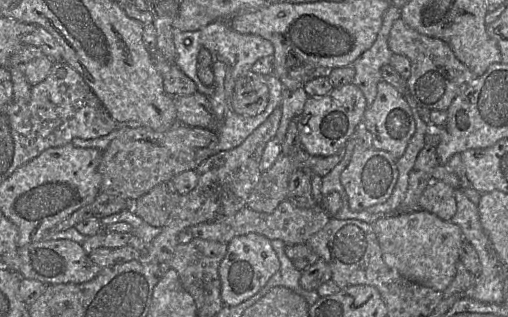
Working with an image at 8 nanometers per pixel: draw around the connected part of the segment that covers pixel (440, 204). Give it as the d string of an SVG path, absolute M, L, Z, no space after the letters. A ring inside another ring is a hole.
M431 181L422 193L418 207L451 222L457 210L454 191L454 188L442 181Z

